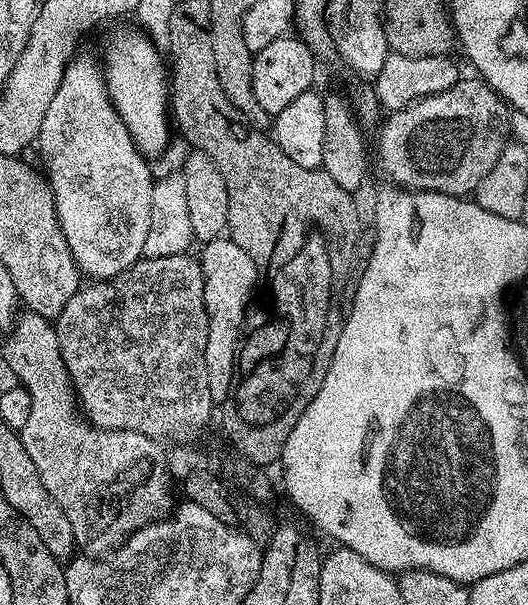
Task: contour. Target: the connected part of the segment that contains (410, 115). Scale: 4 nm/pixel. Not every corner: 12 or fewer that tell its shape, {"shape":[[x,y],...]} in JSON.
{"shape":[[483,79],[393,111],[389,184],[468,197],[509,142]]}

